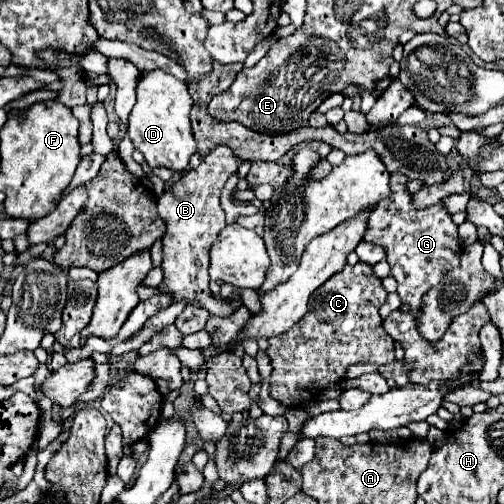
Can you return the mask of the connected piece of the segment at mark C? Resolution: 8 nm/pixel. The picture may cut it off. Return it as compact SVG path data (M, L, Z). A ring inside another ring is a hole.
M357 262L355 266L345 264L341 272L319 286L309 300L305 318L287 332L269 338L267 356L273 364L271 398L289 408L301 408L305 402L317 400L323 386L343 380L349 364L393 362L393 338L383 330L379 316L385 298L387 292L381 280L373 274L373 266L365 262Z

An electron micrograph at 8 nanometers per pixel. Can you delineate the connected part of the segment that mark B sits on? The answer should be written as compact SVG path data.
M215 146L211 154L205 156L203 164L195 170L187 170L181 180L177 180L167 192L157 198L157 212L167 222L167 232L163 236L163 282L159 292L173 296L173 302L197 304L209 310L211 316L231 316L241 308L243 300L235 292L229 298L211 294L209 290L209 250L219 232L225 228L225 214L219 204L219 194L227 178L237 170L237 160L231 148Z

